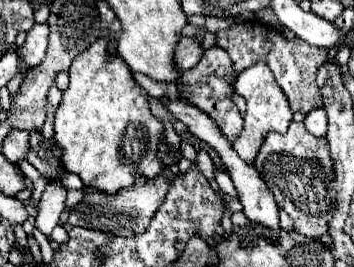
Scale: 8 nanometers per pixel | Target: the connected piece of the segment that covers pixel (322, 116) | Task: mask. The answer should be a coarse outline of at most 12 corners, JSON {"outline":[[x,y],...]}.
{"outline":[[320,109],[306,115],[308,133],[322,137],[328,129],[328,115]]}

